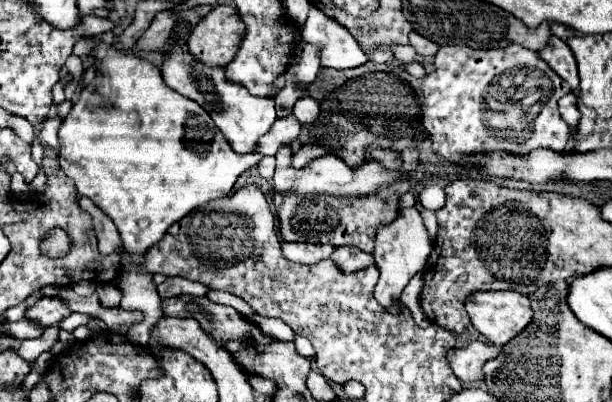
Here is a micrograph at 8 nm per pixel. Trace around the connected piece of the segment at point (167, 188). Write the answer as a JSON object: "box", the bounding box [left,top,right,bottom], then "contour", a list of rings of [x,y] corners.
{"box":[60,41,300,345],"contour":[[[98,41],[92,49],[94,65],[102,65],[100,73],[106,81],[106,97],[96,97],[94,89],[85,87],[80,93],[78,103],[70,109],[66,119],[60,125],[60,167],[62,171],[76,183],[80,195],[92,199],[118,227],[124,249],[130,255],[132,265],[124,269],[120,279],[114,283],[122,291],[122,307],[128,311],[142,311],[144,321],[140,325],[132,325],[128,331],[128,339],[134,345],[148,345],[150,325],[156,325],[164,315],[160,295],[156,293],[156,285],[152,281],[152,273],[144,271],[144,253],[156,245],[170,225],[180,221],[198,205],[208,201],[226,197],[236,179],[250,167],[254,167],[264,155],[276,155],[278,147],[284,141],[294,141],[300,133],[300,123],[296,117],[276,119],[270,131],[260,137],[260,145],[256,145],[256,153],[238,155],[230,147],[228,139],[214,125],[212,117],[188,97],[168,89],[162,81],[158,67],[150,61],[140,59],[134,53],[120,53],[114,45]]]}

